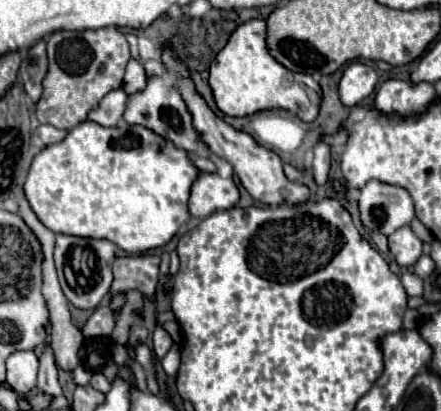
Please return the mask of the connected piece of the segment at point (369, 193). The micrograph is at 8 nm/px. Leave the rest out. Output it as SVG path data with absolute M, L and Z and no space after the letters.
M370 181L358 193L360 219L370 231L394 233L414 219L414 203L404 187Z

